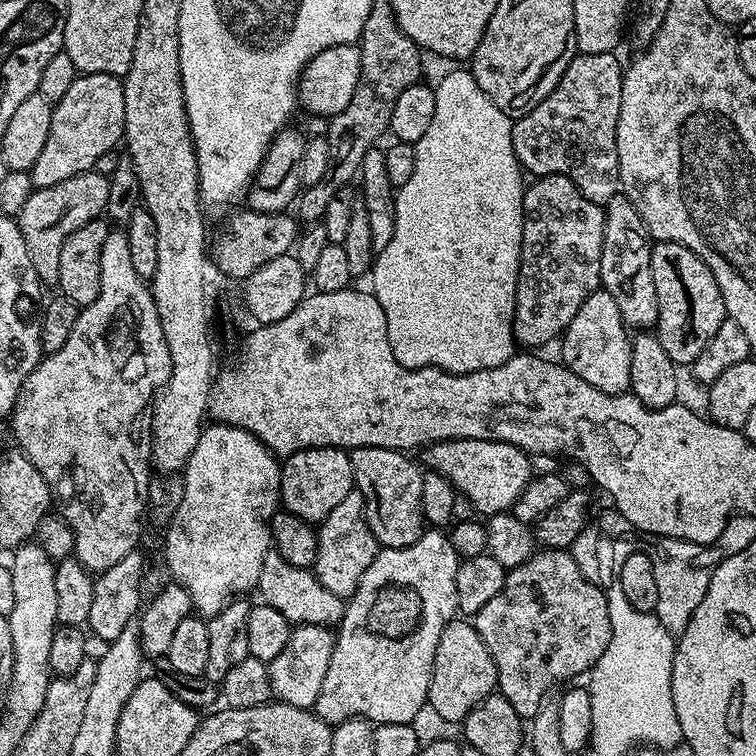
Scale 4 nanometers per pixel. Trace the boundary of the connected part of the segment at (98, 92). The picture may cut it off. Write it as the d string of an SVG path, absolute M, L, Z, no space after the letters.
M89 72L77 75L74 86L70 86L70 90L66 90L66 94L62 94L60 100L55 101L52 117L50 118L50 135L46 137L46 146L42 150L42 154L38 154L38 162L34 162L31 168L32 187L33 189L45 188L46 186L58 186L58 182L66 182L66 178L74 178L83 172L91 172L96 167L98 158L102 158L102 154L113 151L124 138L124 119L126 118L126 98L124 97L124 81L121 77L111 76L110 74L90 74Z

